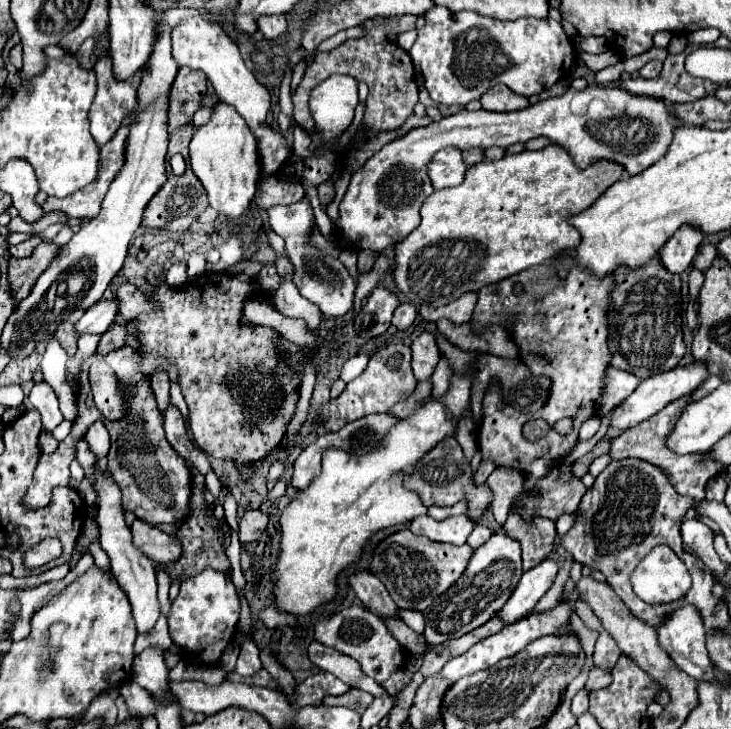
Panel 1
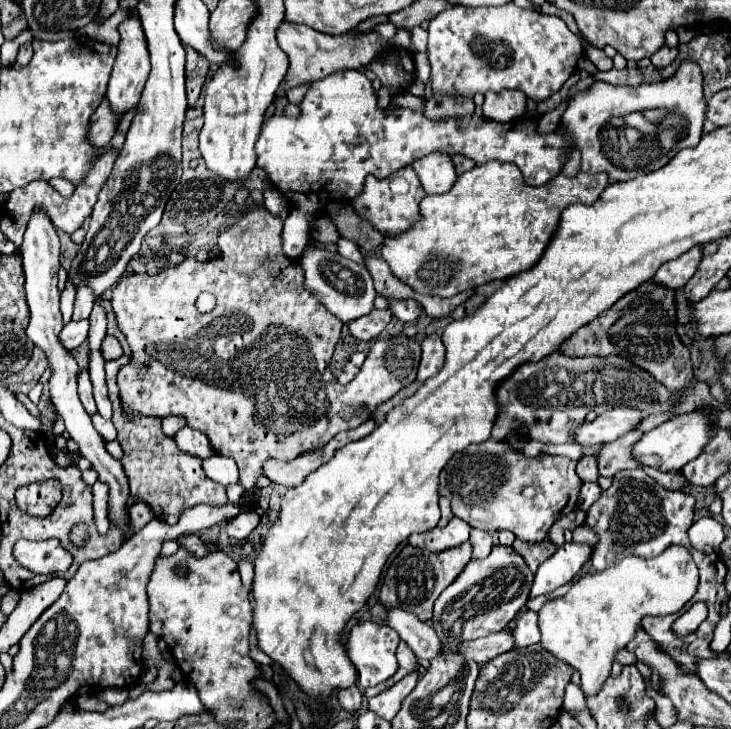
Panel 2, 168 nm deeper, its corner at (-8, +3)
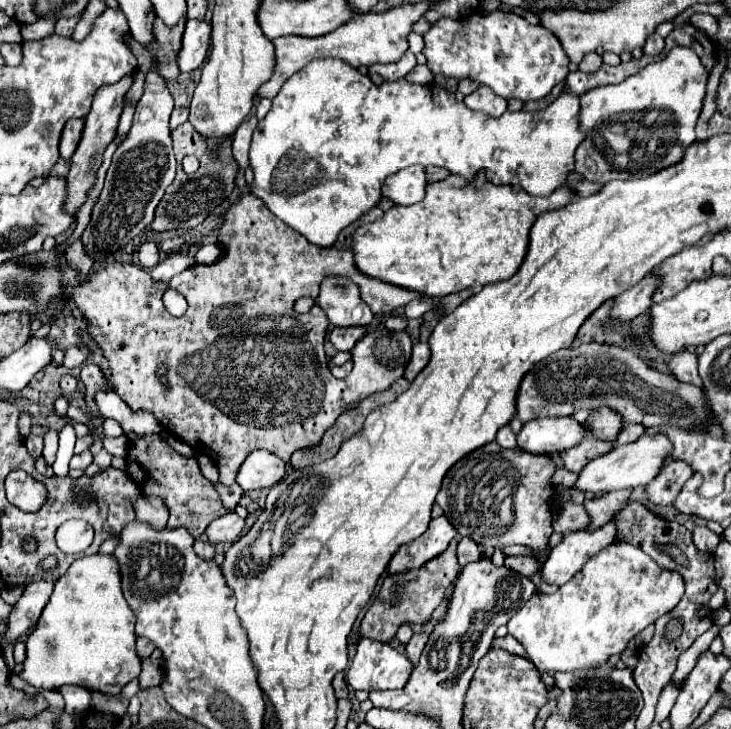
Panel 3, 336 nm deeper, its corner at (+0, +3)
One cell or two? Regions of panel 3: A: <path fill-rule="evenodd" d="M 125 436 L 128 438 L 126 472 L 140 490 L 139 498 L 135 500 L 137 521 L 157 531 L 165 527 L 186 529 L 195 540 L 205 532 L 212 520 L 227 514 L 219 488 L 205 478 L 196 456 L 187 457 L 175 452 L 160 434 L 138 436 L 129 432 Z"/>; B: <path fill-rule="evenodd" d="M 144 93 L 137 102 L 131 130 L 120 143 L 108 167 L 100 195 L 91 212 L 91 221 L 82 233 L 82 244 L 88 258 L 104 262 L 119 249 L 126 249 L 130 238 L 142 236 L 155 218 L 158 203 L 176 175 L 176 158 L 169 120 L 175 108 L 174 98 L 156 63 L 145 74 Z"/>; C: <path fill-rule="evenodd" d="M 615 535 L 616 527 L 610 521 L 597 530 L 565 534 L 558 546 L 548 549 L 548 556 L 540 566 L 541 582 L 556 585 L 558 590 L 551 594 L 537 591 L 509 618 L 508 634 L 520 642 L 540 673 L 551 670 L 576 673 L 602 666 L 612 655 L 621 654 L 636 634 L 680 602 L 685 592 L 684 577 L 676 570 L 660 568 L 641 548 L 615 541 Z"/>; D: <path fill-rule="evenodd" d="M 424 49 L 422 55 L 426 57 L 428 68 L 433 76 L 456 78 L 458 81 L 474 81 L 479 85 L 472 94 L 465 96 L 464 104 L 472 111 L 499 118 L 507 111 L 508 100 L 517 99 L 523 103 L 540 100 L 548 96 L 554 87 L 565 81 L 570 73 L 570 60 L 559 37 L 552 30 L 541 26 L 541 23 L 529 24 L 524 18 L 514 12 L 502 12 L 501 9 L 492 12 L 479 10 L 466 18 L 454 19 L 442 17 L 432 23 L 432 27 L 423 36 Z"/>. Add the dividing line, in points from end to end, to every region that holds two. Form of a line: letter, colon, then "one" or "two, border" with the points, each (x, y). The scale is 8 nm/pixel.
A: two, border (140, 493), (145, 496), (158, 497), (163, 502), (168, 513), (166, 526)
B: one
C: two, border (615, 542), (609, 543), (592, 555), (579, 570), (558, 587)
D: two, border (479, 86), (485, 85), (506, 101)

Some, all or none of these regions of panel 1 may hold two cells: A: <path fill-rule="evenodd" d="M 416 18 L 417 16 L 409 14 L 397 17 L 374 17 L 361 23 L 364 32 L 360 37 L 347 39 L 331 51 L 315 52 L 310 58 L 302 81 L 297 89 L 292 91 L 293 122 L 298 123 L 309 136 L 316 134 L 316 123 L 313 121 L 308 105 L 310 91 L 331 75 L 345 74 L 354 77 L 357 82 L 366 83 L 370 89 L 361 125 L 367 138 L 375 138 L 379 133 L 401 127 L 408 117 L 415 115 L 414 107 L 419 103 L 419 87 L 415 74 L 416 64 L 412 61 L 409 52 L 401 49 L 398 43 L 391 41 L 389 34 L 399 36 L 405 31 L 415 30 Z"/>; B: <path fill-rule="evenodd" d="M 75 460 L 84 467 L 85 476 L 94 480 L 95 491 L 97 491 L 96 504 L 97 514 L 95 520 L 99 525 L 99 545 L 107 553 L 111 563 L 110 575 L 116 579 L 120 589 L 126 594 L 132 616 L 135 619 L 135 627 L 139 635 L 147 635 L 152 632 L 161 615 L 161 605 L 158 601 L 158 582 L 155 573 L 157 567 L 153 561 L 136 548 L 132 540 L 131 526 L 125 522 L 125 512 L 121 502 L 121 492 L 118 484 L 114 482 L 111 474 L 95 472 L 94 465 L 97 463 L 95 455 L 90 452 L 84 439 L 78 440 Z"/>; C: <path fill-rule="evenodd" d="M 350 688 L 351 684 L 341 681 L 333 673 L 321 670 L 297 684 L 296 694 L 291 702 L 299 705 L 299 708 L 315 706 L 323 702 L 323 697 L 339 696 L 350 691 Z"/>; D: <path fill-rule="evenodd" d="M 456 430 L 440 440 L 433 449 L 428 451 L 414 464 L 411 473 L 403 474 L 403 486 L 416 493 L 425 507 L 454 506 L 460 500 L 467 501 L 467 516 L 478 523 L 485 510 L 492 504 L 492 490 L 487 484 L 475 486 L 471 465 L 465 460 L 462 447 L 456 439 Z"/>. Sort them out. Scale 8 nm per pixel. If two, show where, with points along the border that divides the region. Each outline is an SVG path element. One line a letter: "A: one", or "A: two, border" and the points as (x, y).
A: one
B: one
C: one
D: one

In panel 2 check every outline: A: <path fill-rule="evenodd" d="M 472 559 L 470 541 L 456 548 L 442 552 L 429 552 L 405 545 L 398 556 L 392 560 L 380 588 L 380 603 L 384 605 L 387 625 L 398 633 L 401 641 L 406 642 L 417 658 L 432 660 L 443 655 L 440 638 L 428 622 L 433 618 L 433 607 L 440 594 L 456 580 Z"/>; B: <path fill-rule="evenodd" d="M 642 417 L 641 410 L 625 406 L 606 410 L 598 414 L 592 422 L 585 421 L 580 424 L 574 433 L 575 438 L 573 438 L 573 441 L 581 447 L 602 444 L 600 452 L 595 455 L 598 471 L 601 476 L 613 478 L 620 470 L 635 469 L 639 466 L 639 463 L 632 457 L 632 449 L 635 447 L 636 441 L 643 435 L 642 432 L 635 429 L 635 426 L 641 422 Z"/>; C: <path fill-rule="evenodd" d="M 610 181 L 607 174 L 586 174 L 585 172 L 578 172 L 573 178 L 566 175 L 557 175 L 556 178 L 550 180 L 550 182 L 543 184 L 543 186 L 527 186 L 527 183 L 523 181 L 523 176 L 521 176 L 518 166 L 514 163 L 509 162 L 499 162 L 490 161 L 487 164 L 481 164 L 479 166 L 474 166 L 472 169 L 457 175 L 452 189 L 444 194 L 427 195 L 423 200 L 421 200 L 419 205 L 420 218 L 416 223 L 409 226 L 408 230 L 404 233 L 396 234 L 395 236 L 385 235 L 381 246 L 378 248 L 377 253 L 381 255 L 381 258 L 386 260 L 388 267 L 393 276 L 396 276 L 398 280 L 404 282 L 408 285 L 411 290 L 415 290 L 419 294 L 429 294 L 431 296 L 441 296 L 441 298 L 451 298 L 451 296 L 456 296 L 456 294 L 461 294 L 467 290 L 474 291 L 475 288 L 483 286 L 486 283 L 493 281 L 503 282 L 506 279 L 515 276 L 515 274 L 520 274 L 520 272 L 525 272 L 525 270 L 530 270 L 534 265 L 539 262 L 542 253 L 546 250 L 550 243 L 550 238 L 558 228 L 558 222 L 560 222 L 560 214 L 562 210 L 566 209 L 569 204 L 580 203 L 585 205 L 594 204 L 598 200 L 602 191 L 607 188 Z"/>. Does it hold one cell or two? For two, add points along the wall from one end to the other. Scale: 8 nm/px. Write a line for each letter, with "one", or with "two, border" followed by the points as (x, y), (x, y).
A: two, border (387, 609), (400, 607), (427, 623)
B: two, border (634, 429), (632, 428), (617, 438), (602, 444)
C: one

